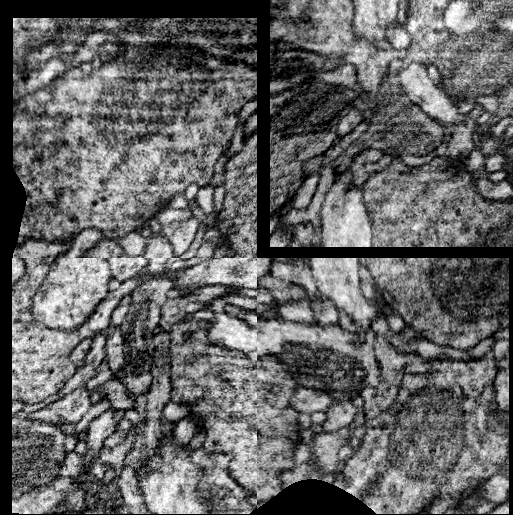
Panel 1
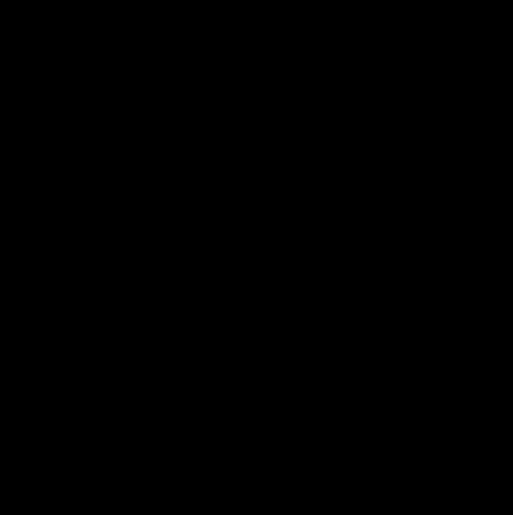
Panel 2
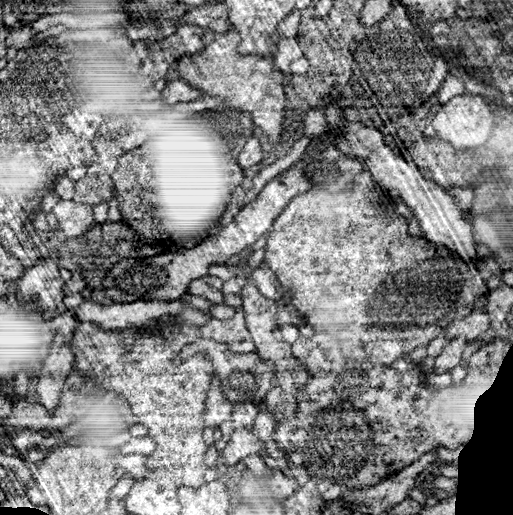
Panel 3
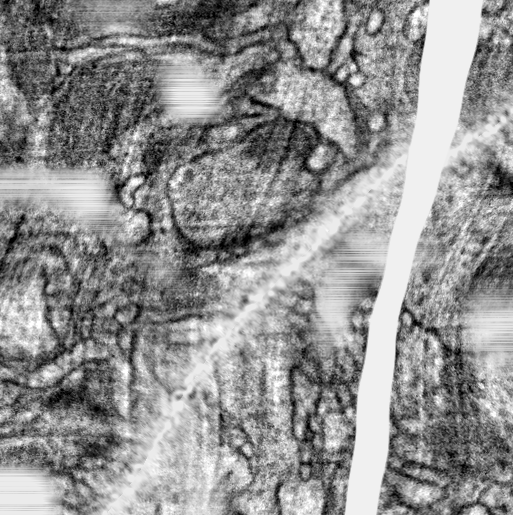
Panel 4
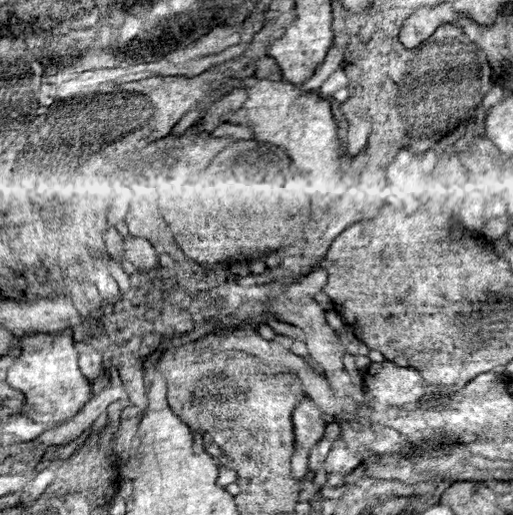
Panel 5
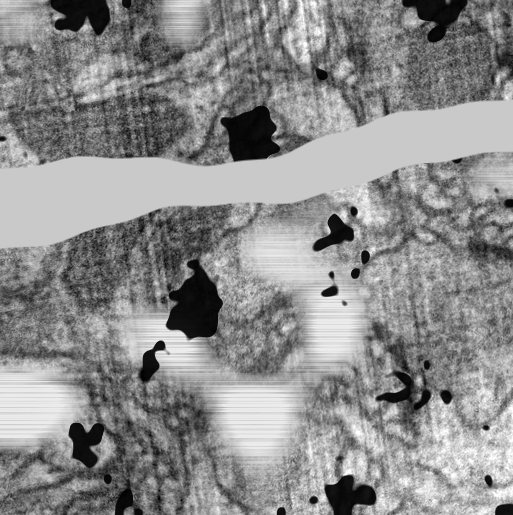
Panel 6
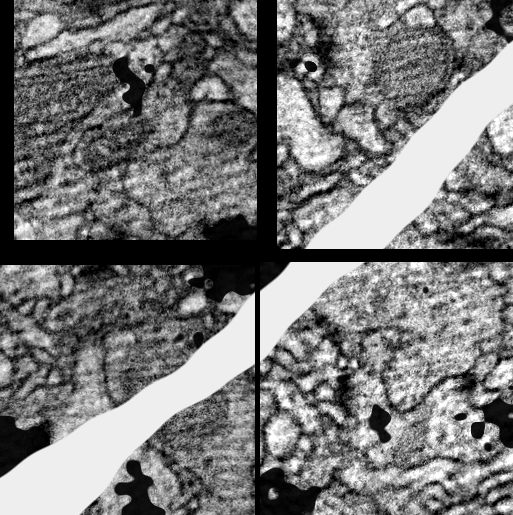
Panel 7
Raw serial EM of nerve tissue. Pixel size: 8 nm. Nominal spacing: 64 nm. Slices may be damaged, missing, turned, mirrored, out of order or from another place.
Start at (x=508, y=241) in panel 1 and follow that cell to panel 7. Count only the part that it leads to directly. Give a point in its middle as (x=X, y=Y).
(x=450, y=311)

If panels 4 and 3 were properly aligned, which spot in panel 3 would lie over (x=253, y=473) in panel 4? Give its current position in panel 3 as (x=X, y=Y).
(x=153, y=473)

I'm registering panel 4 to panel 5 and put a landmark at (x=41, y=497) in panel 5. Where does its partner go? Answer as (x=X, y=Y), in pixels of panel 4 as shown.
(x=23, y=433)

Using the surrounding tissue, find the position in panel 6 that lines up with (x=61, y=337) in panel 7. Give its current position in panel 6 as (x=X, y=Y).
(x=161, y=418)

